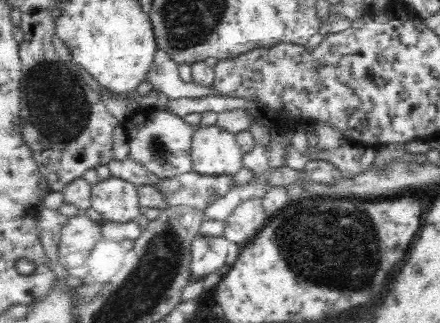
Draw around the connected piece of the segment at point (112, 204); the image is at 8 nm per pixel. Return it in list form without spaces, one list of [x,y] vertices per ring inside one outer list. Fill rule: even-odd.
[[[110,176],[92,184],[92,205],[102,221],[140,223],[147,215],[138,197],[138,185],[123,177]]]

